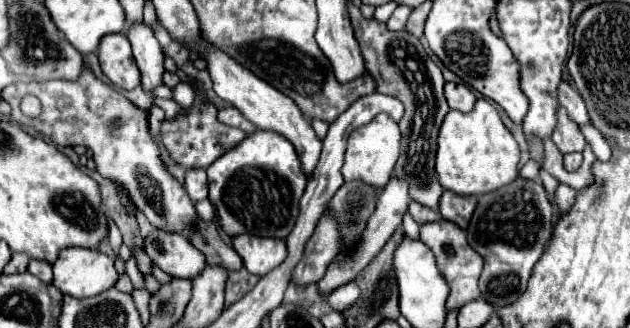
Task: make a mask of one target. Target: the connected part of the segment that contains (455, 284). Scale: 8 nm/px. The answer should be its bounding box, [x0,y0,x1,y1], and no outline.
[420,219,482,311]

